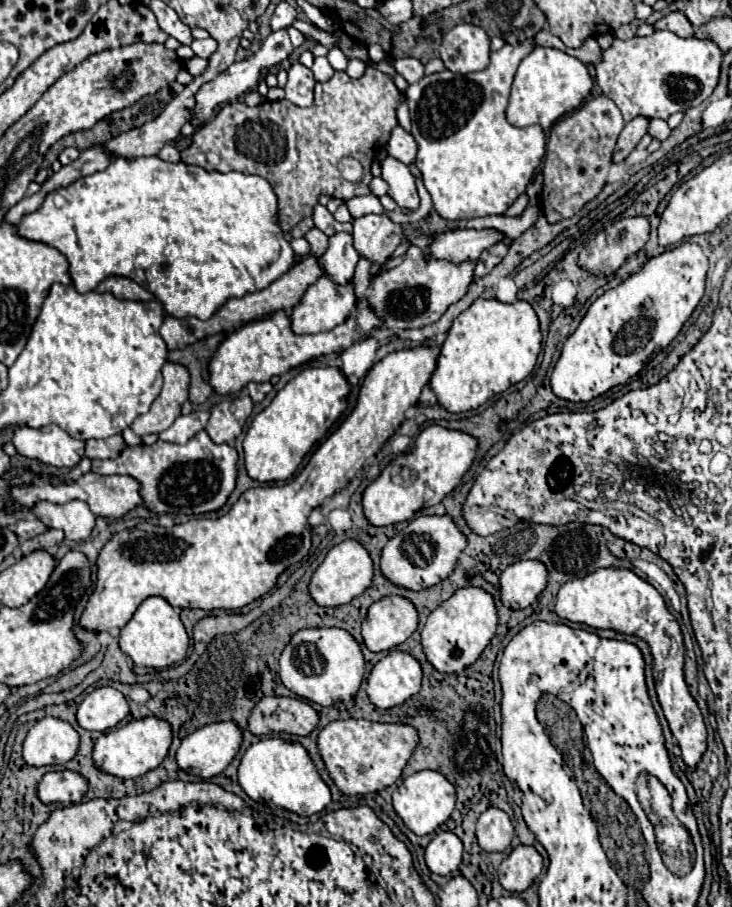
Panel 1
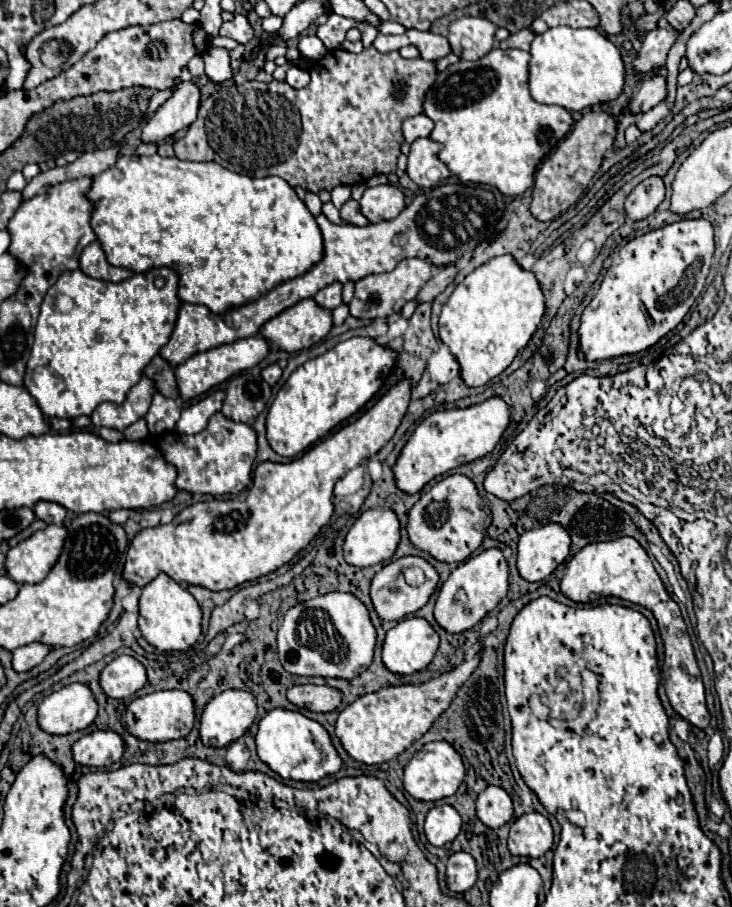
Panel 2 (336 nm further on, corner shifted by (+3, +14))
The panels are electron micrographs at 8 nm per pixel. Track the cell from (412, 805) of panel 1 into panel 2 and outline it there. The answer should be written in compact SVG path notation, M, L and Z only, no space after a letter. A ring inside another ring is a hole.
M429 742L425 744L413 758L411 762L405 766L405 776L403 776L403 784L405 790L417 798L417 800L425 800L425 802L435 802L447 796L453 796L459 788L459 784L465 778L465 766L461 756L457 754L457 750L449 744L449 742Z

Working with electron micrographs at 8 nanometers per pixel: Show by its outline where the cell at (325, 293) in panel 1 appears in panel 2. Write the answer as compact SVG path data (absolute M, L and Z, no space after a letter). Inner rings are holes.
M307 298L267 320L259 334L285 352L299 352L321 342L331 326L331 312L317 308L313 298Z

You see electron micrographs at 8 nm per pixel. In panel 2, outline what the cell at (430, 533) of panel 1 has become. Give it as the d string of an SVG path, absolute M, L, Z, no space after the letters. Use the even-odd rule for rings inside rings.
M451 474L439 480L411 508L407 532L413 546L429 552L437 560L463 562L481 546L489 526L491 526L491 508L479 496L475 482L463 474Z

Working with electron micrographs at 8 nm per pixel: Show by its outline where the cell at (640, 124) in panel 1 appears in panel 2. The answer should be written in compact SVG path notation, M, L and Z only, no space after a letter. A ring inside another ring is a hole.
M659 74L643 80L641 88L635 92L635 96L629 102L629 110L633 114L641 114L663 102L667 96L667 80Z

